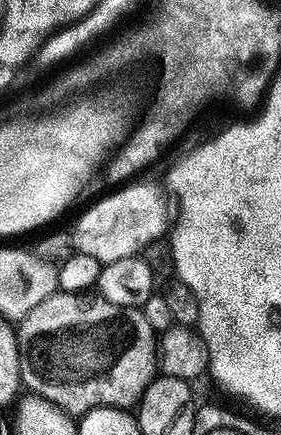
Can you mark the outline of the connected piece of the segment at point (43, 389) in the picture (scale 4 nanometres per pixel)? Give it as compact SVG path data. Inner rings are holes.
M57 290L17 321L18 359L24 365L22 384L60 410L81 418L94 408L133 409L160 368L160 340L137 308L125 308L97 294Z

